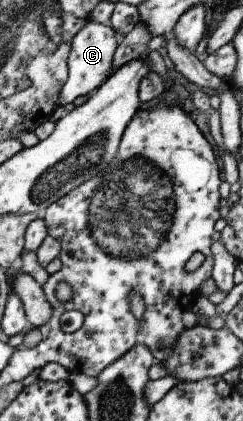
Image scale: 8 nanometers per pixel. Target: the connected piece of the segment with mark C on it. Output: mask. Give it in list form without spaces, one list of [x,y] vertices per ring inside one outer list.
[[[87,20],[87,24],[75,34],[68,57],[68,80],[61,90],[58,104],[65,106],[73,103],[79,96],[87,96],[89,92],[99,89],[109,78],[113,68],[113,58],[120,42],[118,35],[109,25]]]

